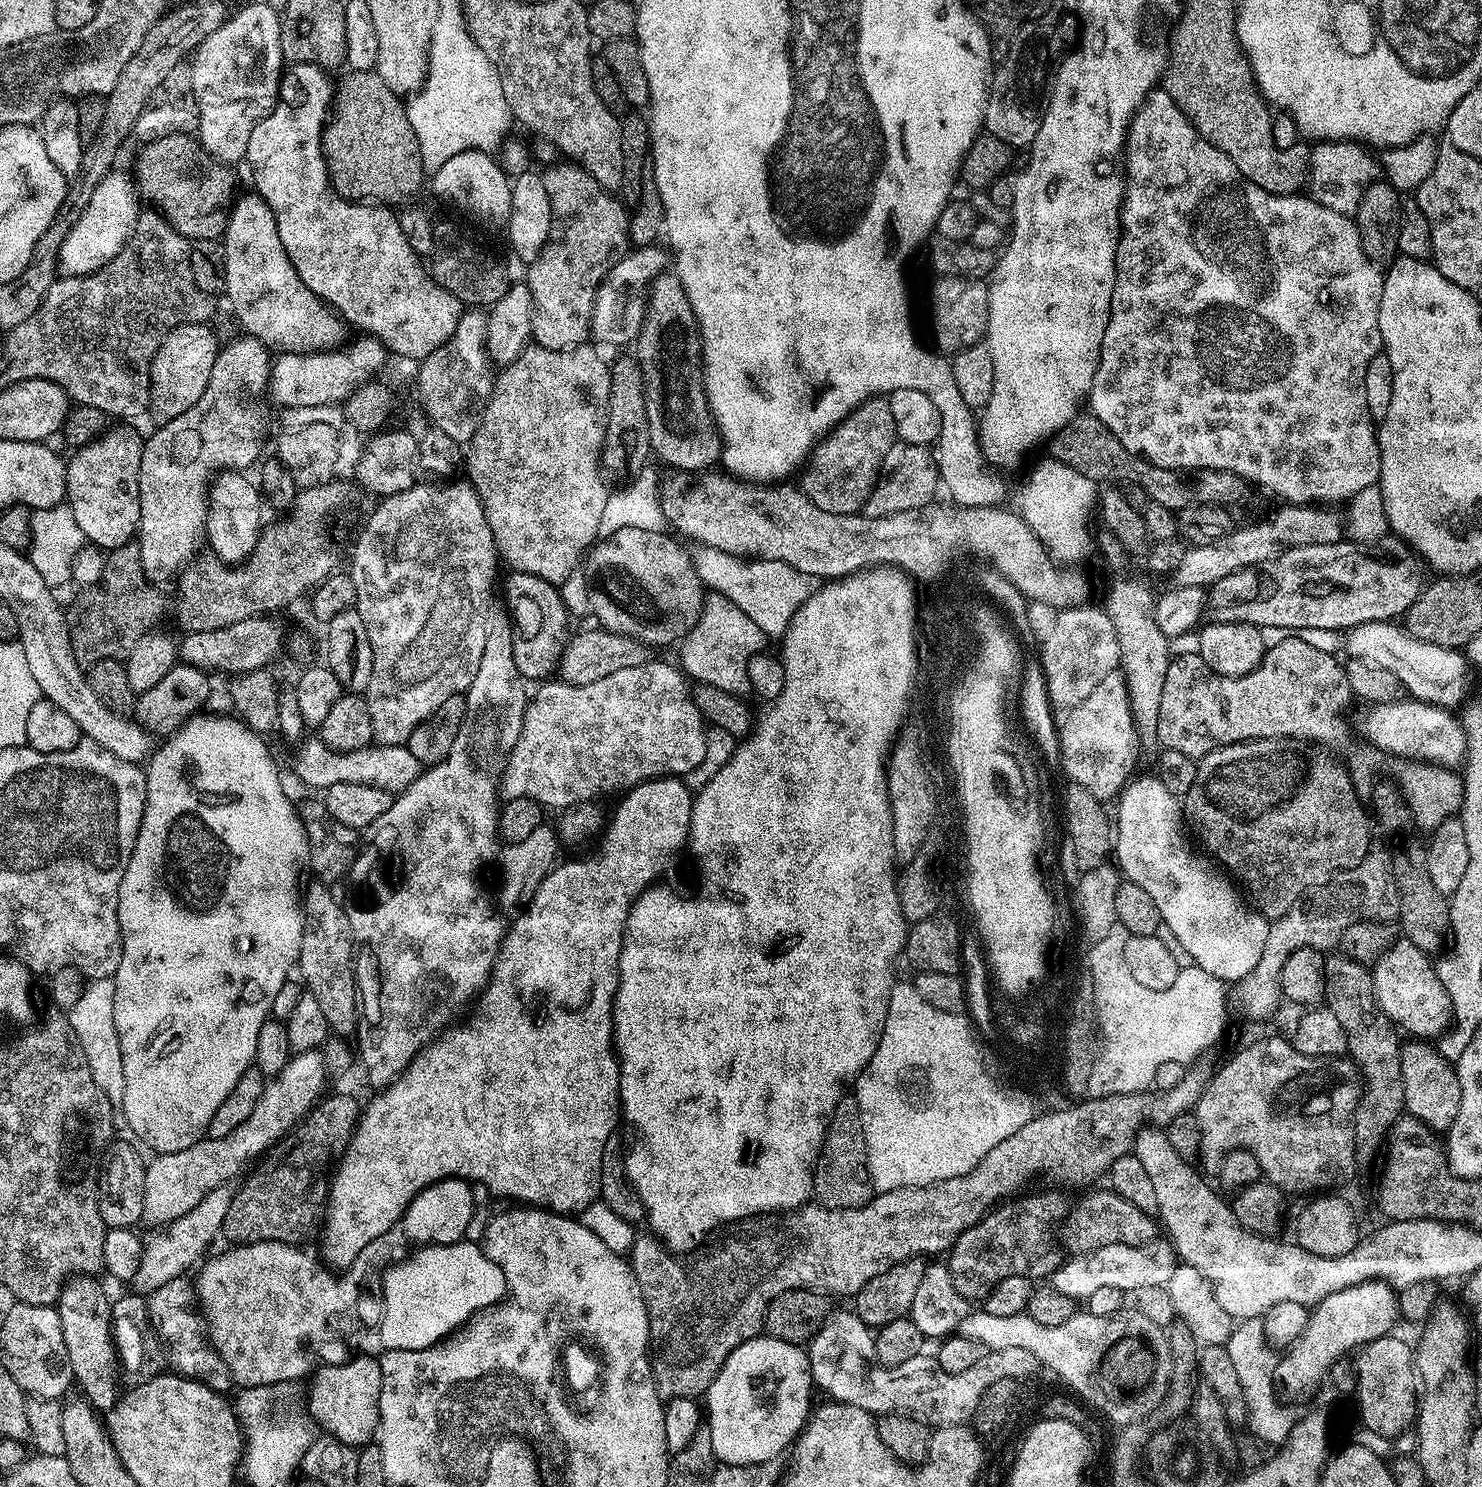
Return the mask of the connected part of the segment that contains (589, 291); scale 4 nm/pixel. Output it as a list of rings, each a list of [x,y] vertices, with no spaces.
[[[572,162],[563,163],[543,173],[546,194],[550,194],[552,225],[542,254],[526,268],[526,283],[532,295],[532,340],[551,352],[581,347],[587,341],[584,339],[592,336],[596,292],[608,271],[630,251],[629,209],[613,193],[598,186],[596,179],[583,168]]]

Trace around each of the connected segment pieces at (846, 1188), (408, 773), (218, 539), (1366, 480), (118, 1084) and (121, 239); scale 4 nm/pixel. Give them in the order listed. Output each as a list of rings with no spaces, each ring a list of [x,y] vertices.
[[[855,1095],[841,1096],[828,1117],[828,1127],[816,1153],[816,1167],[812,1169],[812,1192],[826,1208],[860,1208],[874,1195],[868,1169],[868,1147],[862,1134],[862,1118]]]
[[[313,738],[308,740],[296,752],[296,776],[304,784],[312,788],[326,790],[330,786],[338,786],[338,782],[358,782],[359,784],[376,785],[399,794],[420,777],[422,766],[414,754],[403,744],[373,743],[366,748],[358,748],[349,752],[340,752],[331,748],[326,741]]]
[[[225,473],[211,485],[208,495],[206,537],[208,536],[209,546],[216,551],[215,559],[225,566],[243,565],[260,541],[262,493],[259,487],[253,481],[251,484],[246,477],[244,474]]]
[[[1157,86],[1152,89],[1152,93],[1145,98],[1142,106],[1134,114],[1132,124],[1128,128],[1128,138],[1124,145],[1124,163],[1126,165],[1126,187],[1124,190],[1124,206],[1120,210],[1120,245],[1116,247],[1116,281],[1114,282],[1114,294],[1110,302],[1110,318],[1106,326],[1106,334],[1102,334],[1102,350],[1100,351],[1100,361],[1098,370],[1094,374],[1092,389],[1086,397],[1087,403],[1092,403],[1091,415],[1097,416],[1105,424],[1114,438],[1120,440],[1122,446],[1128,451],[1129,456],[1141,456],[1149,464],[1159,468],[1173,468],[1175,470],[1199,470],[1209,468],[1219,472],[1233,472],[1247,480],[1249,485],[1265,488],[1268,492],[1273,492],[1276,496],[1281,496],[1281,501],[1292,506],[1312,506],[1317,502],[1336,502],[1332,500],[1343,500],[1348,502],[1360,490],[1375,485],[1380,479],[1380,442],[1378,439],[1378,428],[1374,423],[1370,410],[1366,410],[1366,366],[1370,358],[1381,355],[1382,345],[1380,343],[1380,331],[1378,330],[1378,306],[1382,302],[1382,286],[1384,278],[1381,269],[1362,250],[1360,235],[1356,229],[1356,221],[1352,216],[1338,214],[1338,210],[1330,210],[1322,206],[1317,200],[1312,199],[1308,194],[1297,194],[1295,196],[1272,196],[1266,190],[1247,182],[1239,182],[1241,179],[1239,170],[1206,138],[1198,134],[1198,130],[1178,110],[1174,98],[1165,92],[1163,87]]]
[[[115,979],[88,980],[82,994],[73,1008],[66,1012],[70,1026],[74,1026],[74,1034],[78,1034],[78,1042],[82,1046],[82,1054],[86,1054],[86,1066],[90,1066],[90,1074],[94,1074],[94,1082],[110,1098],[112,1111],[112,1127],[116,1130],[127,1129],[126,1110],[122,1106],[122,1098],[126,1098],[126,1074],[122,1070],[122,1046],[118,1046],[118,1030],[114,1030],[114,986]]]
[[[113,170],[108,173],[106,178],[98,184],[94,194],[90,198],[90,206],[86,208],[82,218],[72,227],[70,234],[67,235],[66,242],[60,248],[59,271],[65,276],[85,276],[91,272],[104,268],[113,260],[120,251],[124,249],[132,233],[136,231],[136,221],[142,215],[142,208],[136,205],[138,201],[133,183],[128,179],[121,170]]]

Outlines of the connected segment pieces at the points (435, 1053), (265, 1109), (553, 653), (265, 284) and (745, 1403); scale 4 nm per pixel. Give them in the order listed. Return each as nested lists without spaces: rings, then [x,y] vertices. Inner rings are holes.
[[[518,928],[515,932],[520,932],[520,936],[507,936],[505,935],[504,942],[500,947],[500,958],[496,962],[496,966],[492,972],[492,978],[487,988],[482,993],[482,999],[480,1004],[480,1017],[477,1018],[473,1024],[468,1024],[465,1028],[451,1027],[444,1035],[441,1035],[438,1039],[434,1040],[428,1047],[423,1048],[420,1053],[412,1060],[410,1066],[405,1070],[403,1074],[393,1084],[383,1089],[376,1097],[373,1098],[369,1104],[363,1109],[360,1117],[360,1123],[358,1131],[353,1137],[351,1144],[343,1159],[340,1161],[338,1169],[331,1177],[329,1193],[329,1207],[326,1213],[326,1221],[322,1226],[322,1236],[324,1232],[324,1253],[322,1253],[323,1259],[329,1263],[334,1264],[336,1262],[340,1268],[347,1267],[350,1262],[354,1260],[358,1254],[358,1250],[362,1250],[362,1246],[366,1246],[366,1242],[374,1242],[374,1238],[378,1238],[378,1234],[386,1234],[386,1230],[390,1230],[400,1220],[400,1215],[410,1206],[410,1202],[413,1198],[419,1194],[424,1188],[429,1187],[432,1183],[437,1183],[442,1179],[448,1177],[460,1177],[469,1182],[477,1182],[481,1180],[486,1187],[492,1192],[498,1192],[506,1196],[510,1196],[514,1202],[523,1202],[528,1206],[535,1206],[537,1208],[543,1208],[549,1212],[558,1212],[561,1214],[580,1214],[583,1213],[585,1206],[592,1203],[593,1200],[600,1196],[600,1183],[602,1182],[602,1150],[606,1146],[608,1140],[613,1139],[614,1133],[612,1132],[616,1128],[616,1120],[621,1119],[622,1109],[620,1107],[620,1070],[616,1066],[616,1060],[611,1060],[610,1053],[608,1052],[608,1028],[600,1022],[600,1016],[604,1012],[608,1012],[608,1000],[610,998],[610,989],[616,988],[616,946],[606,946],[606,944],[592,944],[592,990],[590,994],[592,996],[576,996],[576,988],[560,988],[560,978],[550,978],[550,980],[534,980],[536,978],[536,972],[538,972],[538,964],[550,964],[552,960],[548,956],[544,956],[544,948],[550,948],[550,932],[548,928]]]
[[[323,1051],[295,1053],[288,1065],[265,1083],[262,1099],[258,1106],[254,1106],[254,1114],[250,1114],[250,1118],[246,1118],[246,1122],[242,1122],[234,1134],[226,1134],[226,1138],[217,1140],[205,1138],[186,1150],[153,1155],[153,1160],[149,1159],[144,1169],[145,1217],[160,1224],[156,1226],[167,1226],[182,1218],[182,1214],[194,1210],[194,1206],[198,1206],[198,1202],[202,1202],[210,1190],[218,1190],[218,1186],[235,1181],[240,1171],[243,1173],[249,1165],[259,1161],[316,1107],[325,1095],[324,1079],[327,1076],[330,1076],[330,1067]]]
[[[509,571],[507,575],[504,596],[508,599],[508,612],[512,615],[510,651],[514,658],[514,666],[518,666],[525,681],[547,681],[557,675],[558,665],[564,657],[564,647],[570,639],[568,608],[560,597],[561,589],[534,574]]]
[[[249,194],[235,201],[228,214],[228,224],[224,227],[222,237],[224,261],[226,262],[226,286],[223,295],[232,303],[232,312],[241,324],[243,331],[258,342],[262,342],[273,353],[323,352],[345,343],[344,328],[346,324],[333,309],[323,300],[318,299],[305,286],[302,278],[298,278],[298,270],[294,270],[294,262],[286,254],[286,246],[282,246],[282,238],[278,238],[276,215],[260,196]]]
[[[765,1334],[742,1342],[728,1355],[706,1393],[706,1427],[710,1430],[710,1442],[717,1461],[720,1464],[757,1466],[774,1459],[780,1451],[783,1453],[808,1422],[813,1407],[812,1392],[814,1385],[808,1353],[799,1343],[780,1341]]]

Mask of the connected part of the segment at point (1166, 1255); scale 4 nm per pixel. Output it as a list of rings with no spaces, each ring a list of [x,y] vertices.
[[[1160,1238],[1142,1246],[1102,1246],[1093,1252],[1081,1252],[1071,1258],[1073,1260],[1065,1259],[1052,1273],[1050,1284],[1060,1295],[1069,1296],[1077,1302],[1083,1302],[1087,1296],[1098,1295],[1103,1288],[1117,1288],[1120,1292],[1132,1292],[1131,1294],[1139,1293],[1146,1286],[1162,1288],[1178,1263],[1171,1243]]]

